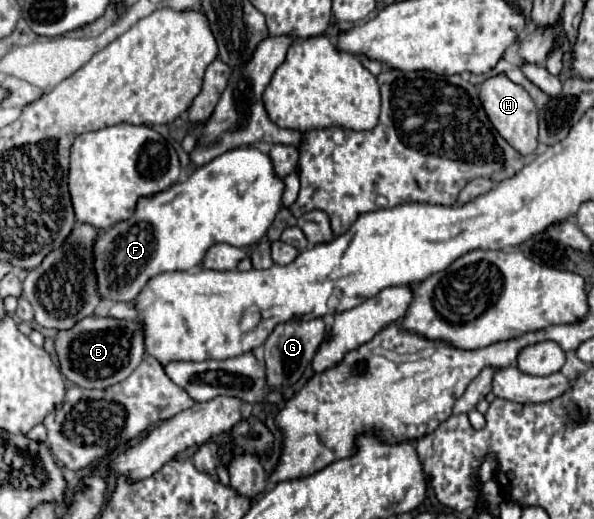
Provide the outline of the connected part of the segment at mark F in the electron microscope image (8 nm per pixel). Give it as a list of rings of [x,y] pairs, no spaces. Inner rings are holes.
[[[237,147],[211,163],[195,169],[185,181],[171,185],[167,191],[139,201],[135,215],[127,221],[117,223],[109,231],[103,231],[95,243],[95,271],[99,281],[99,293],[107,301],[131,303],[143,289],[143,285],[159,273],[167,271],[189,271],[201,265],[203,255],[215,243],[229,243],[235,247],[247,247],[257,243],[273,223],[277,211],[281,209],[285,183],[275,173],[271,157],[261,153],[257,147]]]

